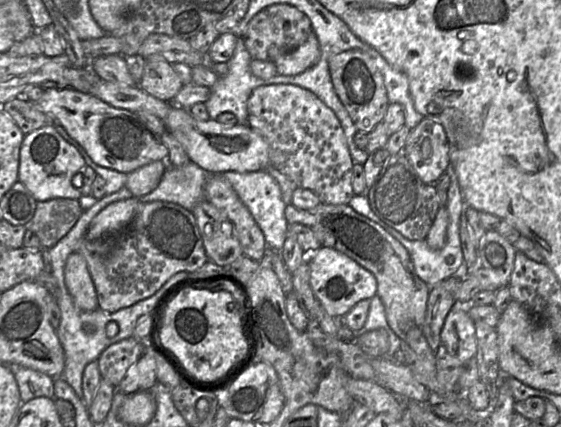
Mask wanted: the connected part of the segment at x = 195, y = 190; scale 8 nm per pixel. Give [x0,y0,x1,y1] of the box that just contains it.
[139,161,215,212]

